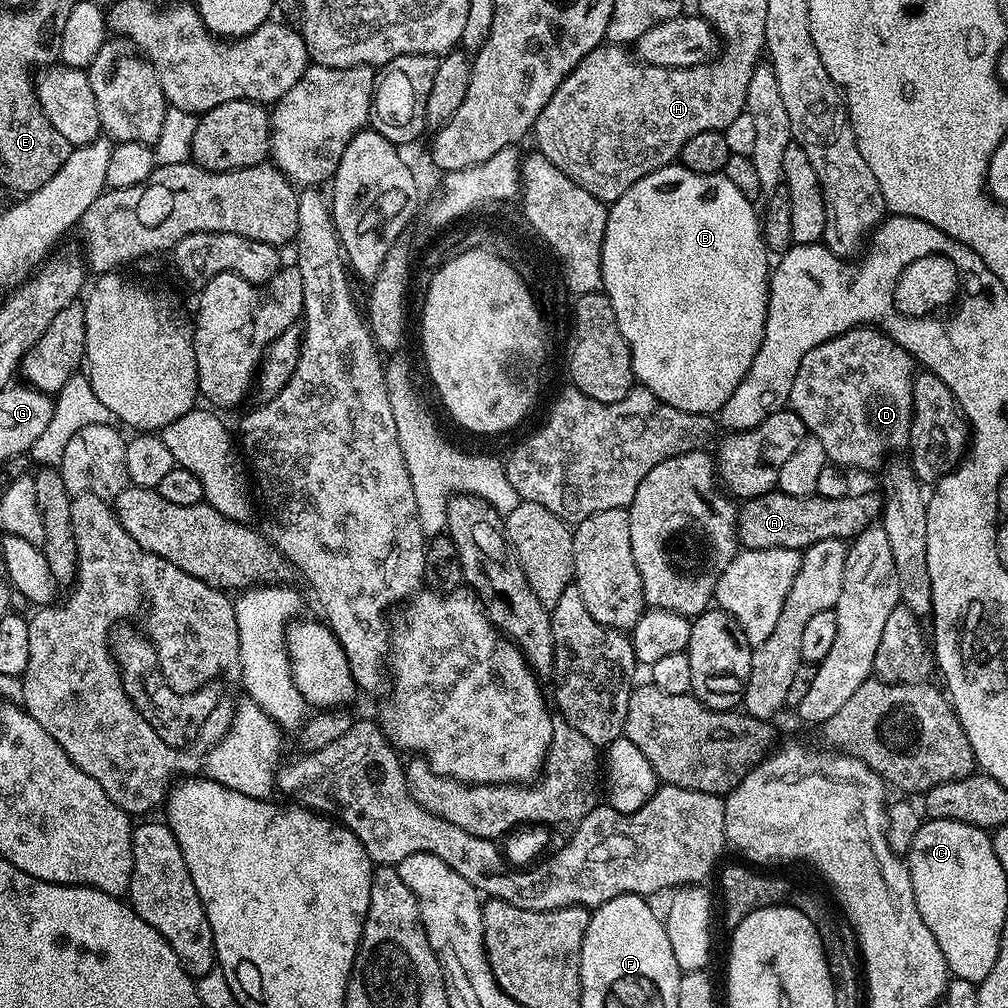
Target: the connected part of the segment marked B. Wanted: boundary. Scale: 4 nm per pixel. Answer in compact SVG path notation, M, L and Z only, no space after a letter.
M679 162L667 164L665 168L646 174L622 198L611 201L608 208L608 225L602 246L602 274L604 275L603 291L607 292L614 306L614 314L618 318L618 326L622 330L622 338L630 346L632 369L637 381L649 388L659 400L674 406L683 412L719 413L721 406L738 390L738 382L746 378L746 370L750 370L750 362L754 362L754 354L758 354L758 346L762 346L762 334L766 326L768 313L768 282L770 279L770 253L764 246L764 235L760 233L761 217L754 209L753 201L746 198L735 188L734 182L722 174L698 174L684 167Z

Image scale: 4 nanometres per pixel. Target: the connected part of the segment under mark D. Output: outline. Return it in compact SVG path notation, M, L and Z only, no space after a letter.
M871 326L851 328L841 336L822 342L822 346L814 346L814 350L802 358L798 374L794 374L794 386L790 386L788 404L791 411L802 418L805 429L822 442L822 450L826 450L833 465L879 469L889 457L899 453L896 452L899 448L900 451L907 449L912 421L913 375L912 355L889 336Z

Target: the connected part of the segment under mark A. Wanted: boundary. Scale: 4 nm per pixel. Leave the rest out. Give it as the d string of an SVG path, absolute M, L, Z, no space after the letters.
M779 490L768 492L764 496L756 496L753 500L743 501L739 505L736 518L736 534L739 543L745 549L750 548L794 548L803 550L814 546L814 542L822 542L826 538L834 538L845 542L851 541L862 530L873 527L881 519L884 511L884 497L879 491L860 492L857 496L835 494L820 496L791 496Z

